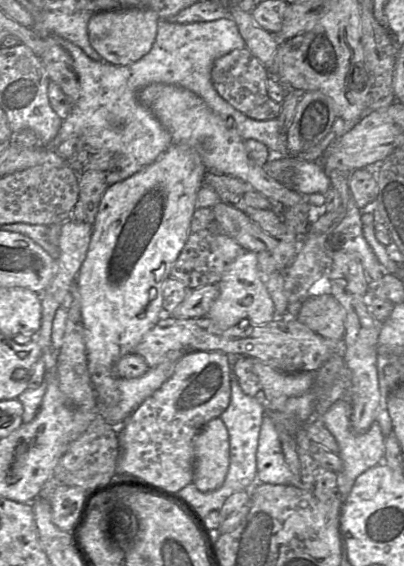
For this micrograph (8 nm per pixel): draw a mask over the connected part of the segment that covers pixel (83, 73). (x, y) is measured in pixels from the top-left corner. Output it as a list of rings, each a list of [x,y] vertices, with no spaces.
[[[232,18],[186,24],[163,20],[162,24],[158,24],[156,38],[150,51],[138,61],[124,66],[92,60],[69,40],[51,32],[46,34],[55,37],[55,41],[71,56],[73,69],[80,84],[80,97],[69,116],[63,120],[56,137],[44,147],[55,150],[68,138],[76,135],[88,136],[89,117],[101,107],[105,107],[109,112],[109,124],[120,126],[120,113],[132,108],[134,96],[137,96],[138,91],[150,84],[163,83],[180,86],[196,94],[228,128],[234,129],[243,141],[259,141],[274,156],[286,156],[287,136],[282,132],[276,118],[259,121],[247,117],[224,100],[213,86],[211,71],[215,60],[233,50],[246,48]]]

